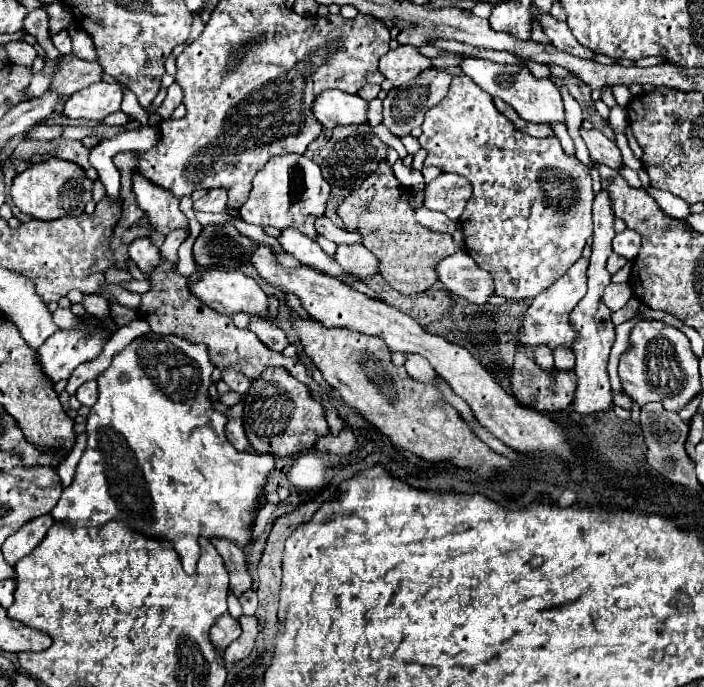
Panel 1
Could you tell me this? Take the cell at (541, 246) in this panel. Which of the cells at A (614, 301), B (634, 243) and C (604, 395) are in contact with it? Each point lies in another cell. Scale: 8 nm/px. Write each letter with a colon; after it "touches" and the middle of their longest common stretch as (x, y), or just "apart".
A: apart
B: apart
C: touches (591, 216)

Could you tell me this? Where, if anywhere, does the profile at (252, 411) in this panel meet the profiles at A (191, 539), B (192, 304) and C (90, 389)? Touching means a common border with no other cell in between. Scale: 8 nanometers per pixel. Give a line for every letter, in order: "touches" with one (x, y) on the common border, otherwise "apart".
A: touches (265, 453)
B: touches (294, 378)
C: apart

